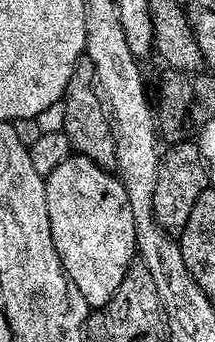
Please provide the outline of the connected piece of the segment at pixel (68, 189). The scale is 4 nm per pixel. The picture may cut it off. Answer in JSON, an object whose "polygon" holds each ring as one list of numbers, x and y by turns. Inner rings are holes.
{"polygon":[[71,155,45,177,46,202,52,243,56,243,68,279,84,295,91,310,102,311,116,295,116,287,120,287,130,262,135,260,134,220,122,182,90,157,93,156]]}

